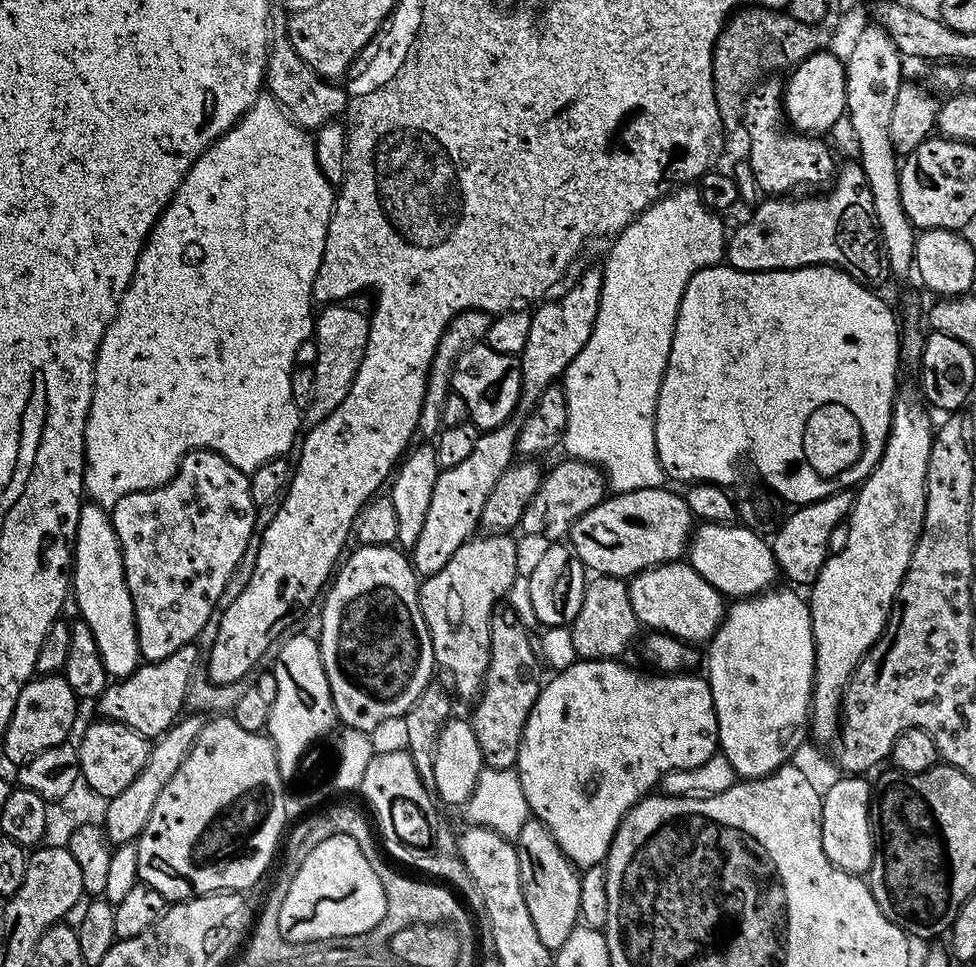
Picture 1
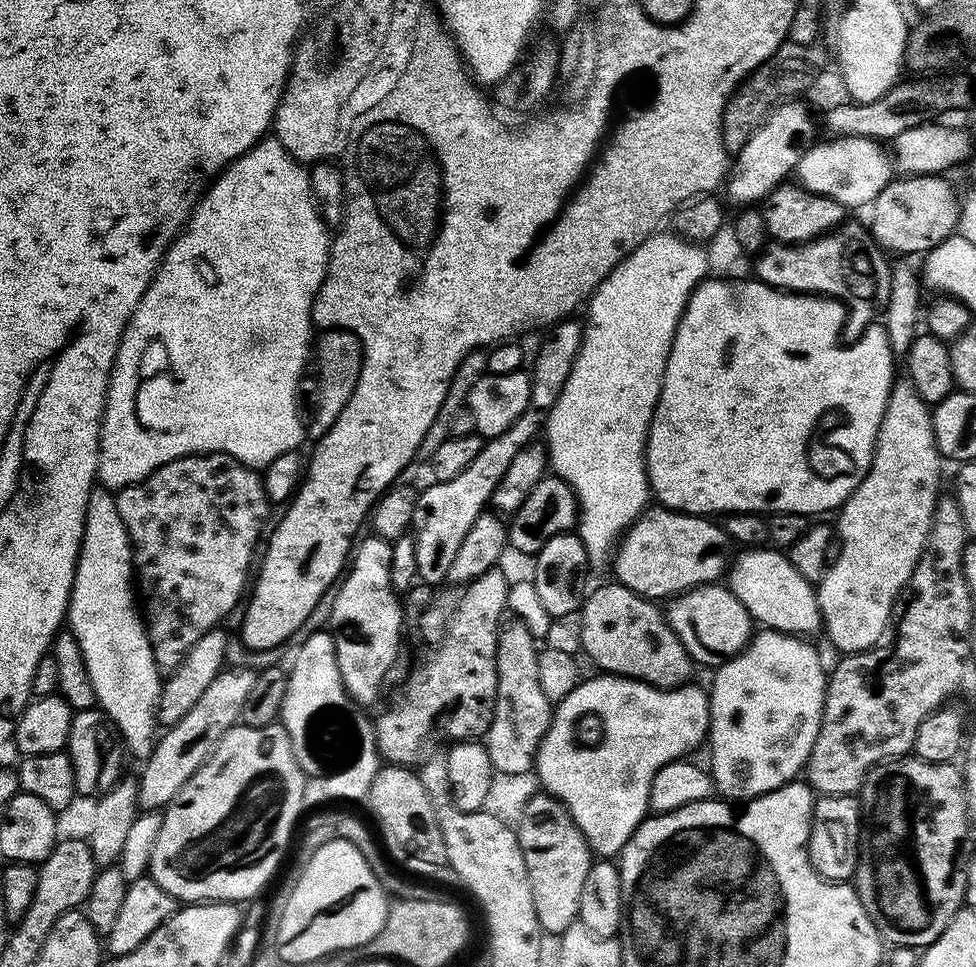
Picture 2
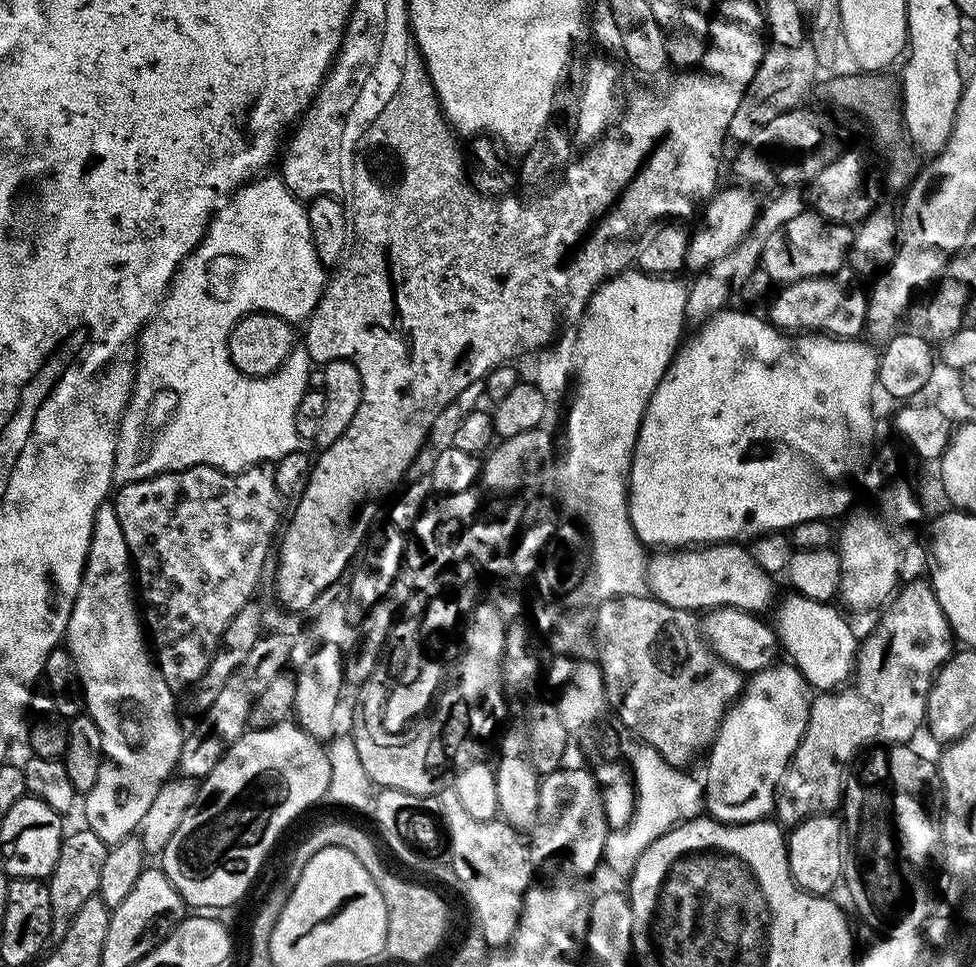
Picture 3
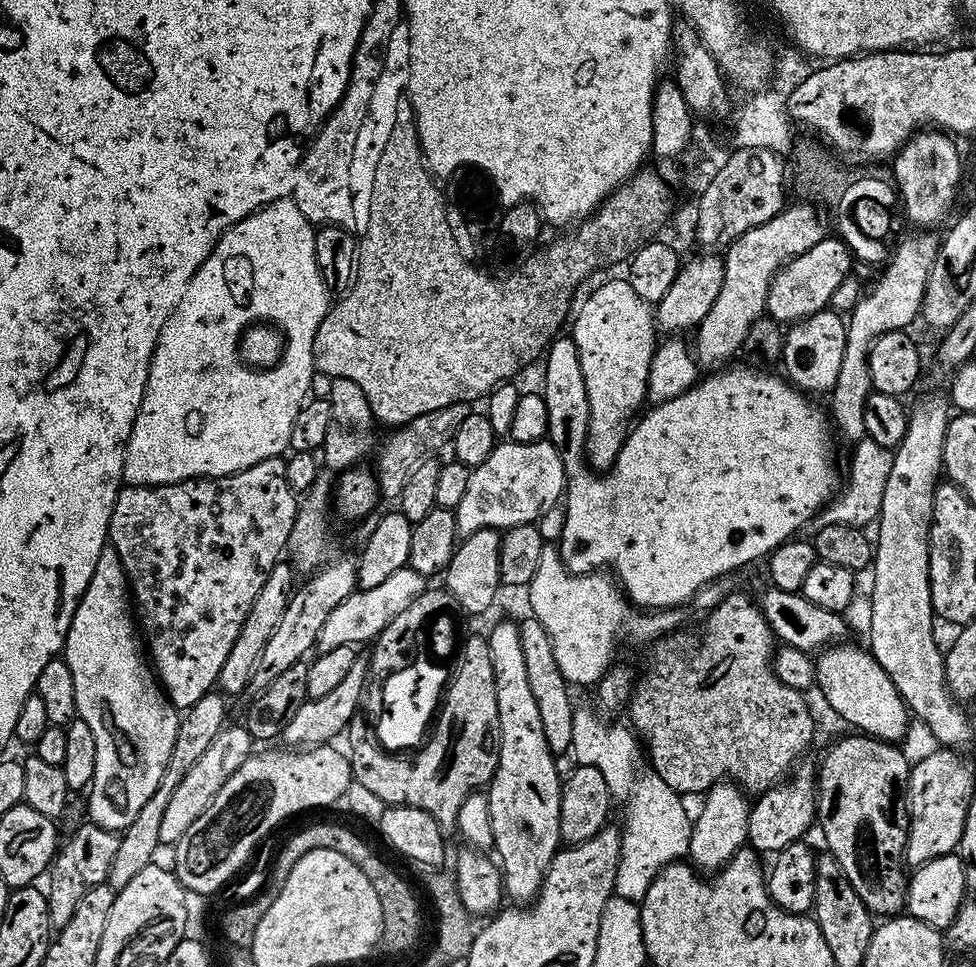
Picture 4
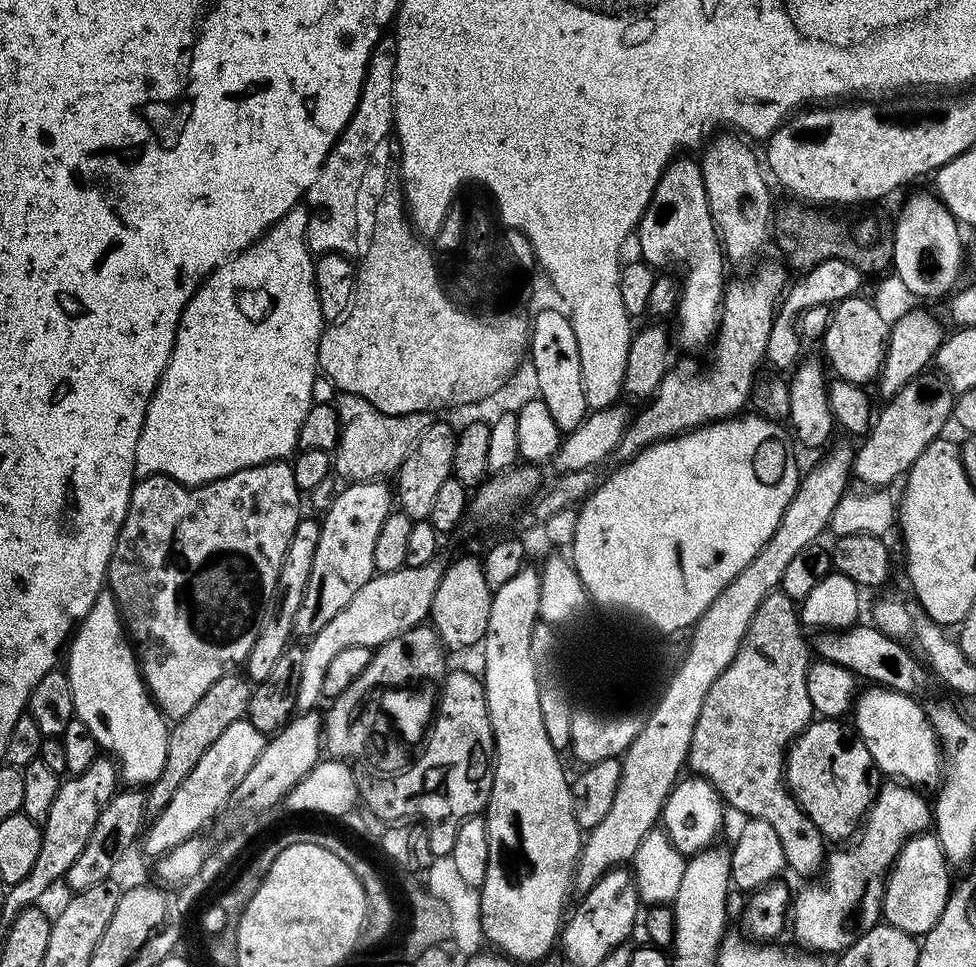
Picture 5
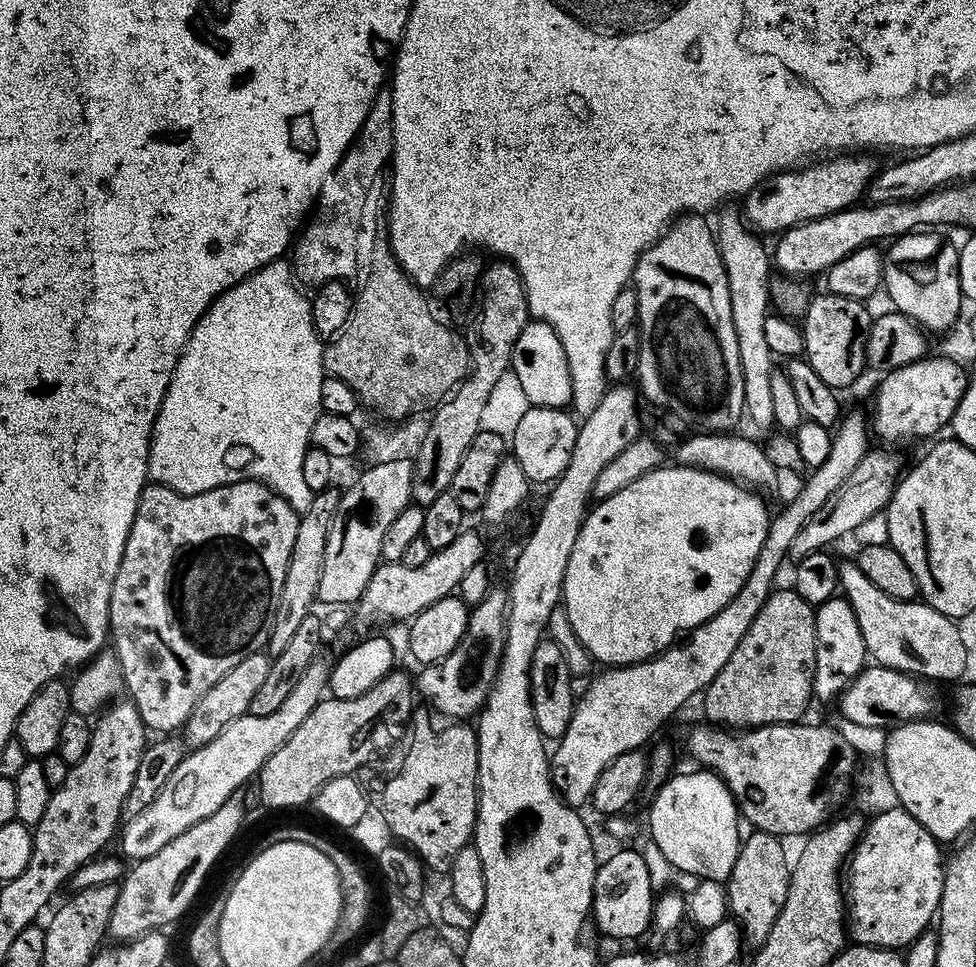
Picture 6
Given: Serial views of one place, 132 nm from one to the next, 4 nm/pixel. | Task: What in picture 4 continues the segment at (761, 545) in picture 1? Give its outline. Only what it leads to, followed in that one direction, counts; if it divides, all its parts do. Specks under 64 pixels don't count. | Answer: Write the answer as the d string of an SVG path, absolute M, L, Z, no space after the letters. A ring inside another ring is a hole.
M846 645L830 646L815 657L816 684L825 702L846 723L856 727L853 729L877 740L900 742L910 721L908 705L870 651Z

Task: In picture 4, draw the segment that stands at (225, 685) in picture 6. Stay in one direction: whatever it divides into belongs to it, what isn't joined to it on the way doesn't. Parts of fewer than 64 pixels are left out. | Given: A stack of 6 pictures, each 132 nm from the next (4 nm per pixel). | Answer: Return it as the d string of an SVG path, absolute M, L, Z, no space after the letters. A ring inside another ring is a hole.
M213 690L198 698L194 706L183 709L178 722L178 734L174 734L174 747L170 749L170 762L166 762L166 770L162 770L162 782L158 782L158 790L150 794L149 800L142 805L142 810L138 810L134 822L130 822L130 826L126 826L119 833L118 851L114 854L114 862L110 862L106 881L111 888L118 890L126 886L141 870L146 870L146 866L150 866L157 859L156 851L161 851L162 848L158 829L162 826L166 805L174 790L178 790L178 782L182 782L182 778L190 774L190 769L198 763L198 758L202 758L210 742L214 742L214 738L218 738L220 731L229 723L228 704L229 701L219 691Z

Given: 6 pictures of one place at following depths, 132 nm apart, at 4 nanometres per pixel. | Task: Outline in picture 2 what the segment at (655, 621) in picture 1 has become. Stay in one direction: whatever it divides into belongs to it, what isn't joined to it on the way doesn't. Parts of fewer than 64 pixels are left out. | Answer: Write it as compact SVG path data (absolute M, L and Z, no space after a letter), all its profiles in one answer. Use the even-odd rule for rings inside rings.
M723 583L699 584L697 588L671 597L667 604L668 625L674 630L674 634L678 634L682 646L697 665L724 664L738 655L754 635L751 614L746 610L746 606L742 606L742 602L738 602L732 589Z

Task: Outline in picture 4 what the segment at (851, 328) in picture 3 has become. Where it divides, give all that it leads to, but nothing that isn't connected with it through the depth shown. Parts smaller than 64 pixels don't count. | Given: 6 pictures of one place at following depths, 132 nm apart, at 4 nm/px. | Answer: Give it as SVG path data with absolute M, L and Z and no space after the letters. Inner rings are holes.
M825 310L797 320L784 332L783 375L805 394L831 393L838 382L838 369L842 366L842 354L846 354L847 341L848 325L839 312Z

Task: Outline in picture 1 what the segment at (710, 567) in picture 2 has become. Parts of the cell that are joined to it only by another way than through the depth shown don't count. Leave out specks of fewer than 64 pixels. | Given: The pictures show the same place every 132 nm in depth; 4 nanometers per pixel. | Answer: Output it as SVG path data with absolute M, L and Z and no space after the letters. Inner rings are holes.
M661 486L609 495L574 522L567 539L575 559L587 571L589 568L589 573L631 578L655 564L679 561L685 555L693 531L694 517L683 495Z

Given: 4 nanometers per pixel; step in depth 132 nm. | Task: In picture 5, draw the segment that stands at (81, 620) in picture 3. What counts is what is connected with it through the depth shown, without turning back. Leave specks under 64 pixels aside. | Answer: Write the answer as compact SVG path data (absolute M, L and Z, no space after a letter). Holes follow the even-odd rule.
M105 590L98 594L98 598L94 602L94 606L90 606L90 610L86 614L86 618L80 621L75 629L74 635L71 637L70 643L66 648L66 656L68 652L68 665L66 671L70 678L70 690L74 690L74 710L76 711L76 719L81 720L90 728L99 747L105 753L111 754L118 765L118 776L121 781L124 780L128 786L147 786L158 778L158 774L162 774L162 766L166 766L166 742L168 741L169 721L154 701L152 695L148 693L148 688L144 685L144 677L140 675L140 666L136 659L136 653L133 645L130 643L129 637L126 635L124 622L120 618L120 608L116 604L115 598L112 597L111 591Z

